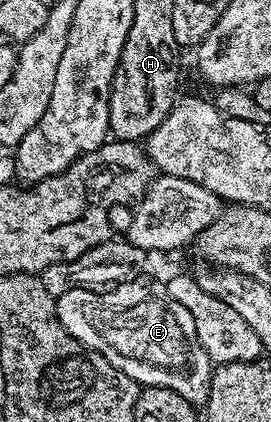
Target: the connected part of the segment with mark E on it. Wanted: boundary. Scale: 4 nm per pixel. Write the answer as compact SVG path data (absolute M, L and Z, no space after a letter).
M146 279L129 280L105 290L68 290L56 297L58 321L64 326L67 336L76 338L85 348L91 348L92 351L108 358L112 366L128 374L128 378L132 378L140 386L176 390L176 394L180 394L180 398L188 398L190 404L205 405L206 399L210 397L212 365L208 354L196 338L196 322L192 322L192 314L188 314L188 310L184 310L184 306L180 306L180 302L172 298L172 294L168 294L161 279Z

